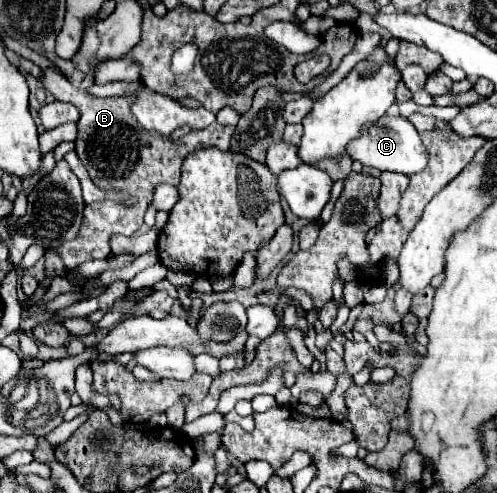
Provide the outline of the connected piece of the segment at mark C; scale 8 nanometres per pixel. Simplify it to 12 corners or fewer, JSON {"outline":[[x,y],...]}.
{"outline":[[385,114],[347,144],[379,172],[415,174],[427,152],[415,126]]}

